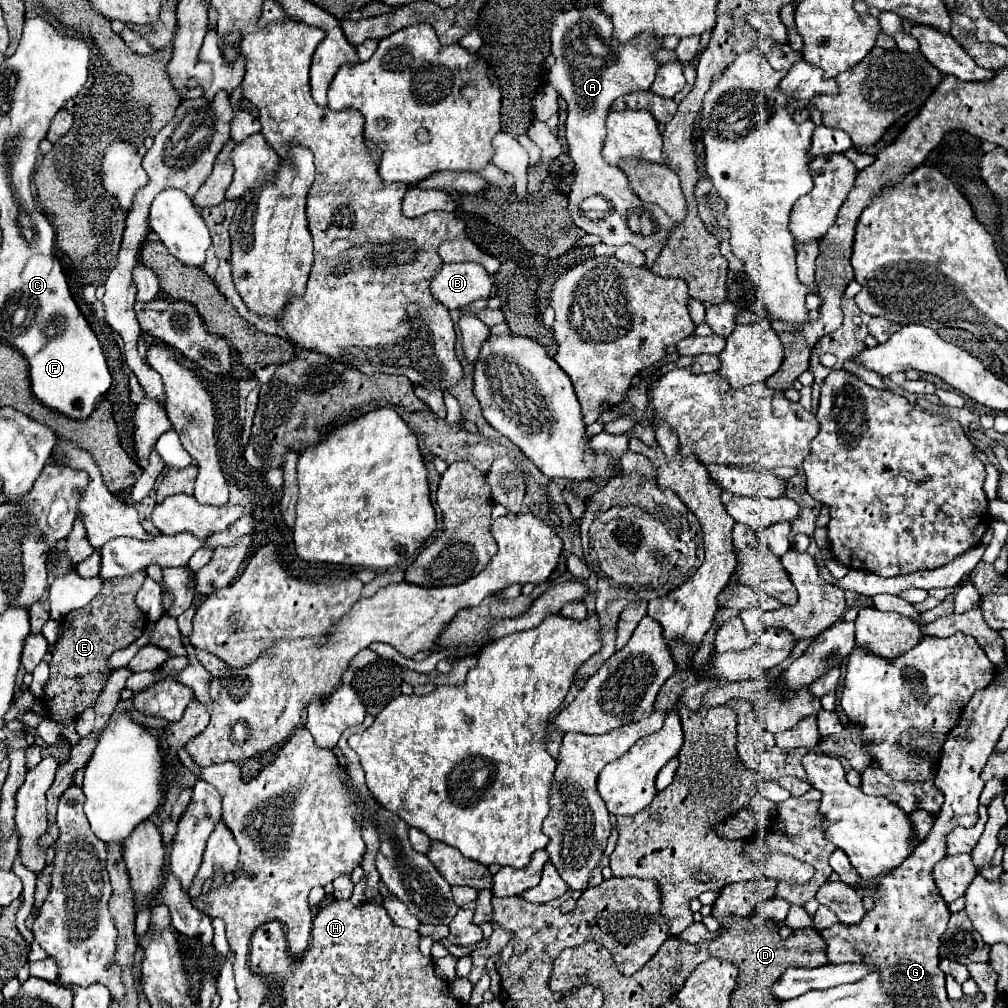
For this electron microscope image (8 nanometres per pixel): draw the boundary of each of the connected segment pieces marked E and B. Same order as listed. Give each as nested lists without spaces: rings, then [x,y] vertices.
[[[136,571],[130,577],[102,581],[100,593],[82,609],[68,613],[62,619],[62,635],[54,645],[50,659],[50,679],[44,687],[44,707],[54,721],[76,719],[86,707],[96,703],[98,693],[108,679],[106,659],[128,645],[132,645],[146,627],[144,613],[134,603],[134,597],[146,579],[146,571]]]
[[[444,263],[432,279],[432,295],[448,309],[462,309],[490,293],[492,279],[478,263]]]

